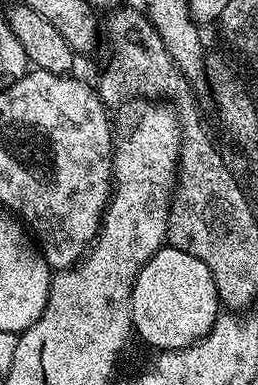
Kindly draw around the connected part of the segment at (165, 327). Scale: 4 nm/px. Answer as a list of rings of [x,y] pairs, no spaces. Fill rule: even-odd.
[[[170,247],[158,249],[153,255],[153,259],[149,259],[149,263],[145,263],[145,267],[141,267],[141,275],[137,275],[137,283],[133,283],[133,295],[131,296],[131,324],[133,326],[133,333],[136,338],[140,337],[145,344],[152,345],[152,350],[188,349],[190,345],[197,343],[211,330],[220,312],[221,306],[219,304],[219,296],[217,295],[217,287],[213,283],[213,275],[209,275],[209,267],[205,267],[205,263],[201,263],[201,259],[193,259],[193,255],[185,255],[185,251],[177,251]]]

